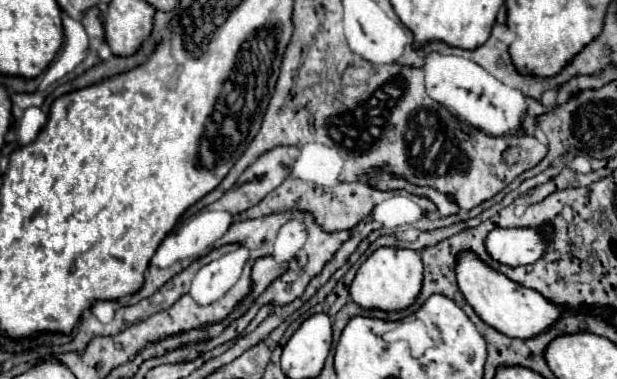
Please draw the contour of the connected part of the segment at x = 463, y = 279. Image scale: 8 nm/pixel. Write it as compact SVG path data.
M460 252L458 260L454 264L458 288L468 300L468 304L474 308L474 312L492 328L498 332L510 336L510 338L532 338L542 334L556 318L560 318L562 310L554 304L550 304L544 296L540 296L536 290L530 290L526 286L514 284L510 278L506 278L502 272L490 268L484 264L476 252Z

